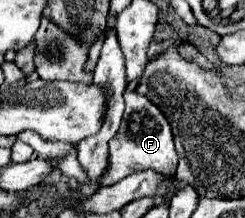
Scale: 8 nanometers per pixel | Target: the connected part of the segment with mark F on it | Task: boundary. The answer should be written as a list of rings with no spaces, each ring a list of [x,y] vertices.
[[[129,90],[123,96],[125,96],[123,122],[115,138],[111,138],[109,142],[109,168],[107,168],[107,174],[99,178],[99,184],[111,186],[137,170],[155,170],[163,174],[165,178],[173,178],[175,168],[177,168],[177,154],[175,154],[171,126],[167,118],[145,96],[137,92],[129,92]]]

